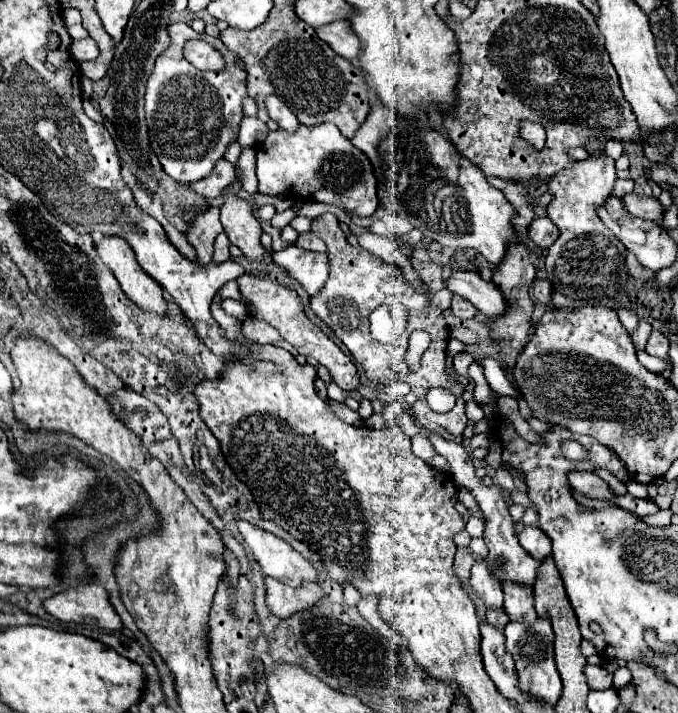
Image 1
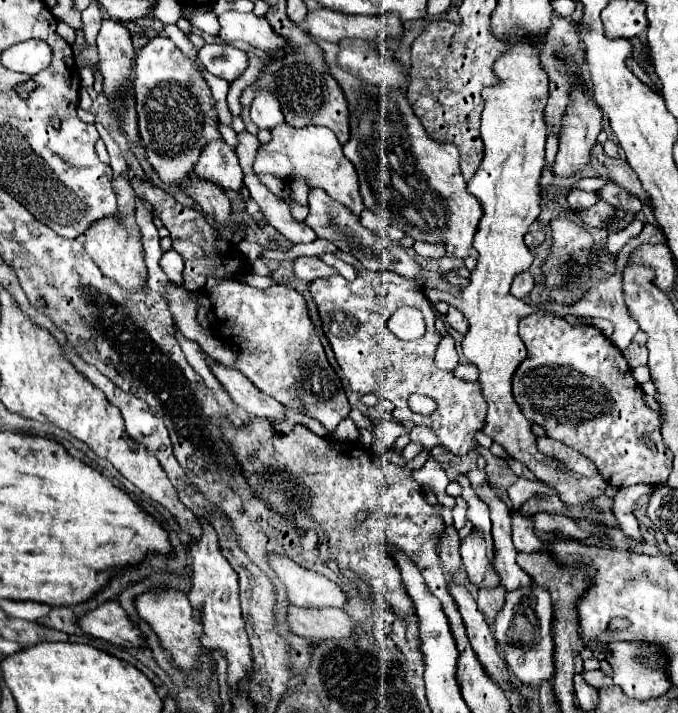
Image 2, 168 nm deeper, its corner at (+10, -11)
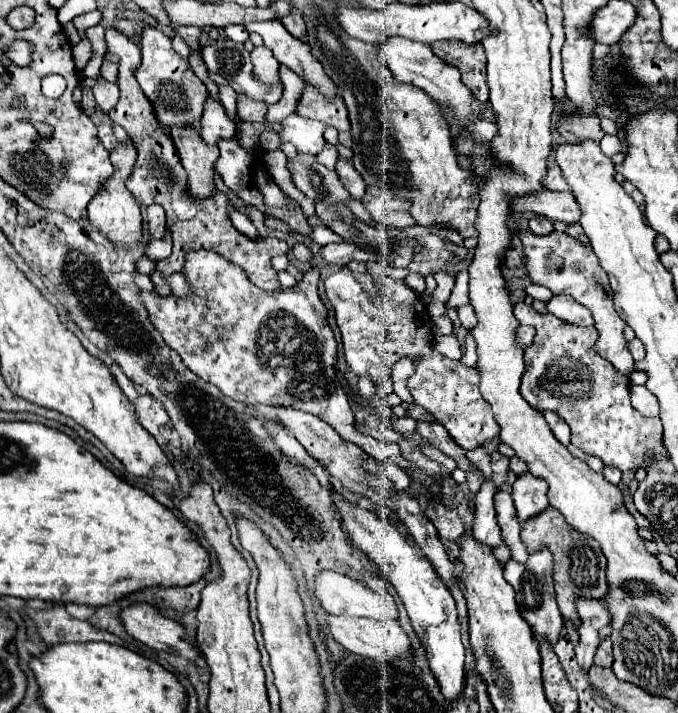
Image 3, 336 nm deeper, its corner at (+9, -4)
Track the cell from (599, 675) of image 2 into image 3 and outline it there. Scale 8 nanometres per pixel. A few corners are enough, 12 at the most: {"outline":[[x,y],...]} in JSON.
{"outline":[[609,637],[597,647],[593,665],[611,667],[611,641]]}

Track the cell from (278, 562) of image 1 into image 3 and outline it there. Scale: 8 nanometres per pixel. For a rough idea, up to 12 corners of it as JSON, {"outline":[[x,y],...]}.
{"outline":[[317,571],[315,597],[335,615],[397,619],[389,593]]}

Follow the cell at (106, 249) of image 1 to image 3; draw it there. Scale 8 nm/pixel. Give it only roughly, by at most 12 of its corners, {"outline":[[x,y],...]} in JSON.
{"outline":[[133,145],[111,151],[115,173],[87,207],[91,225],[117,249],[143,237],[139,203],[125,187]]}

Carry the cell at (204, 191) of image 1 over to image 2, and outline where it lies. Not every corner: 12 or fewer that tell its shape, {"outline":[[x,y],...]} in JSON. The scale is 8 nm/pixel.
{"outline":[[222,138],[204,146],[194,172],[240,190],[244,180],[236,150]]}

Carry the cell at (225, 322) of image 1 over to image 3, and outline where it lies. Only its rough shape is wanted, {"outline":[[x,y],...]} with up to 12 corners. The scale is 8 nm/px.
{"outline":[[161,206],[147,208],[148,227],[155,239],[165,237],[166,214]]}

